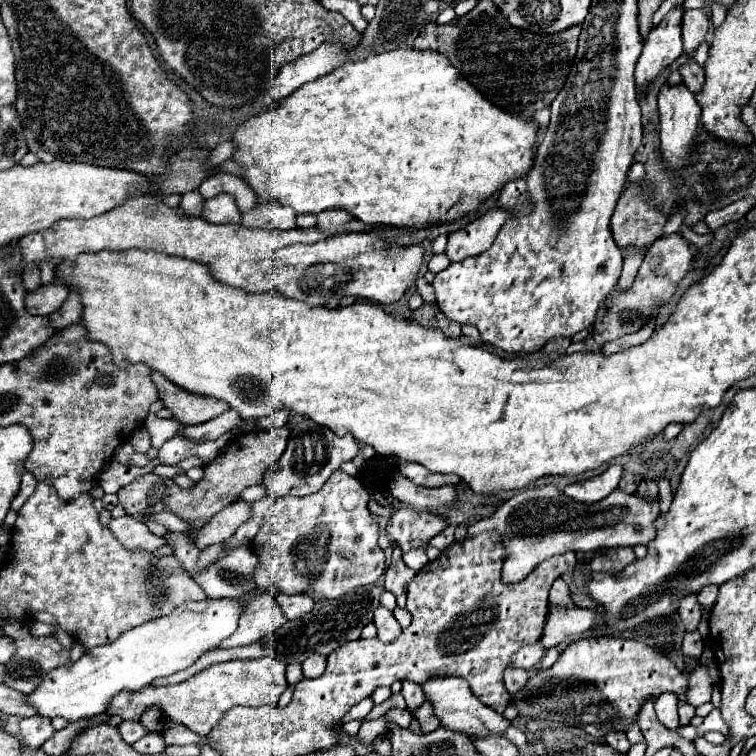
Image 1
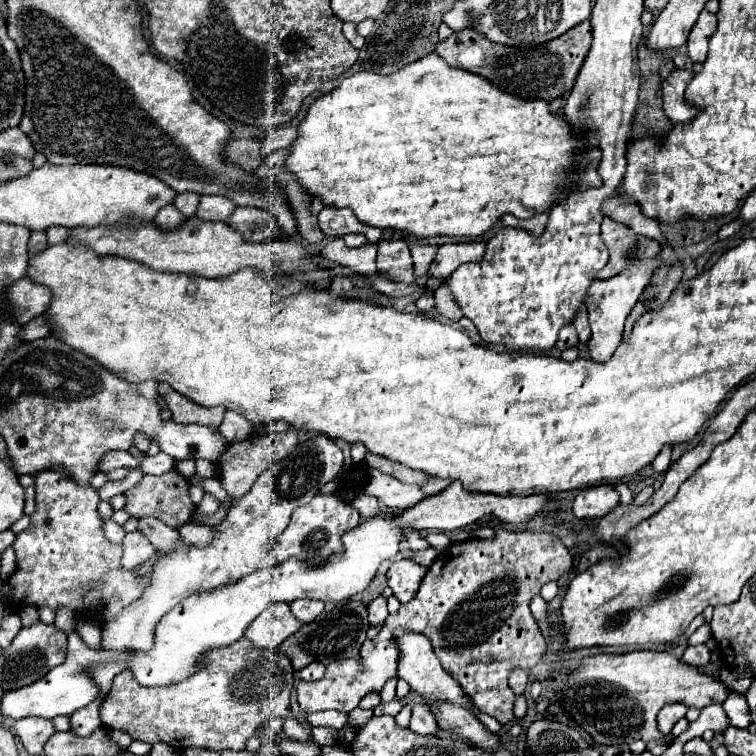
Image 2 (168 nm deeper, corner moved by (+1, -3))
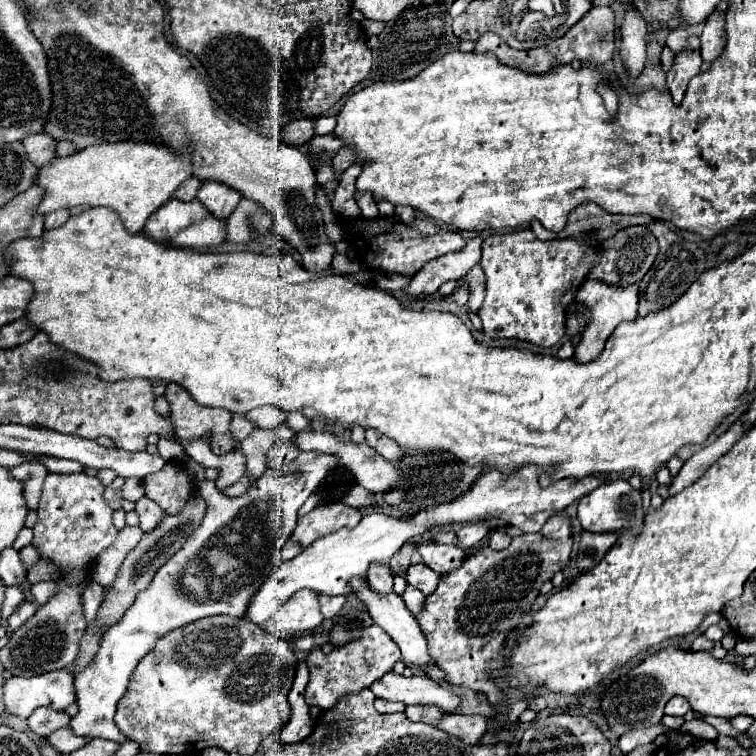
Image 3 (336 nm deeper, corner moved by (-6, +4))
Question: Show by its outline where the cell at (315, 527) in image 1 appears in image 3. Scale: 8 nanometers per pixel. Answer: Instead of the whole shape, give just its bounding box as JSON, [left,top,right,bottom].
[290,501,362,547]

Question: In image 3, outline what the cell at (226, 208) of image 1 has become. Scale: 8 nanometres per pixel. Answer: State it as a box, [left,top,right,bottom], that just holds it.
[198,181,242,219]

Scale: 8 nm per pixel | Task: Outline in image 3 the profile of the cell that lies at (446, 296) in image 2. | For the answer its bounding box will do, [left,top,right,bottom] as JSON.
[460,265,484,313]

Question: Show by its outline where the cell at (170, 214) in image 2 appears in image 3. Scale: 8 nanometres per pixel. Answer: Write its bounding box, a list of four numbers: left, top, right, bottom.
[144,199,226,249]

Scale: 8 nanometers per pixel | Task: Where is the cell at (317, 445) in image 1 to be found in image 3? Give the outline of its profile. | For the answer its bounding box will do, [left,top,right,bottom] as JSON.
[70,451,336,743]

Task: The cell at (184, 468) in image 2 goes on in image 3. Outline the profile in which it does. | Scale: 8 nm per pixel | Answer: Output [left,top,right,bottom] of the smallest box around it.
[166,383,238,455]

